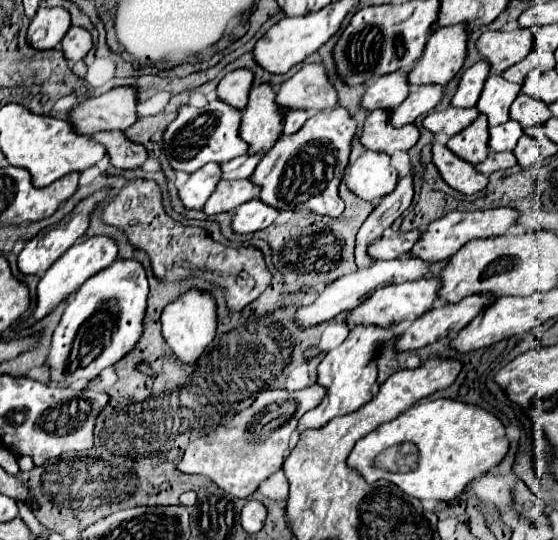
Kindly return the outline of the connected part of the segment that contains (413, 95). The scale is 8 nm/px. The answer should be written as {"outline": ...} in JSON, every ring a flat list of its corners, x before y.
{"outline":[[424,85,424,89,412,89,410,95,390,113,392,127,400,129,408,123,414,123,416,117,428,113,432,107,440,103,444,95,444,87,440,85]]}

